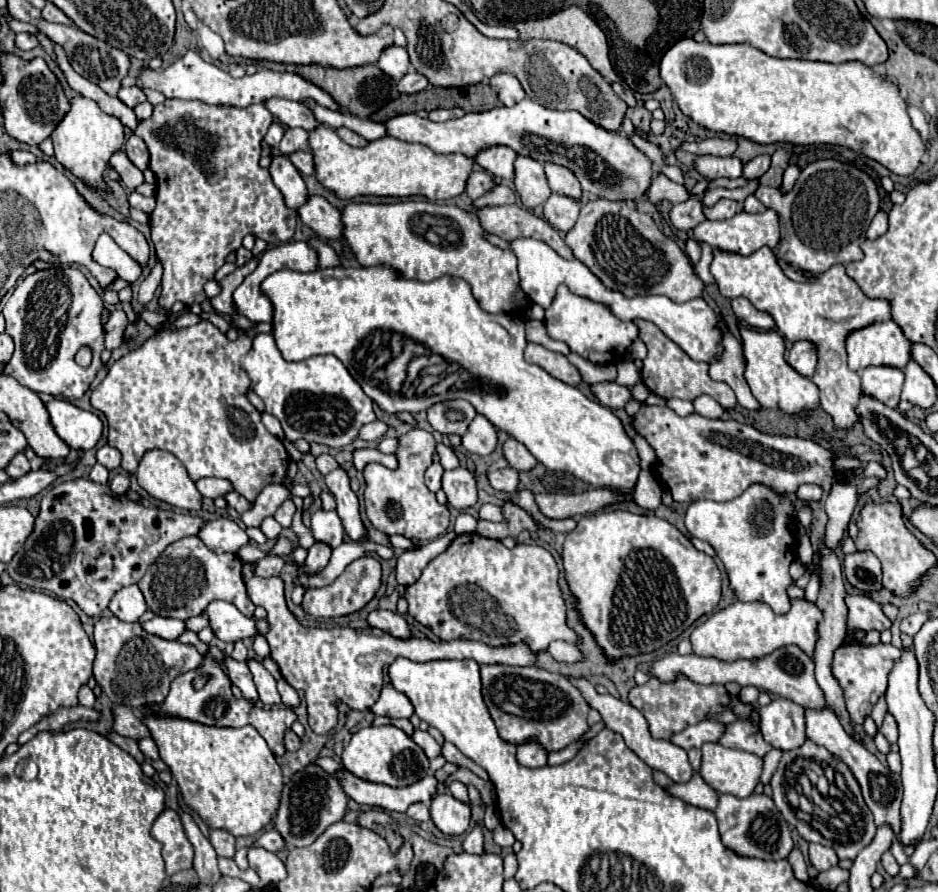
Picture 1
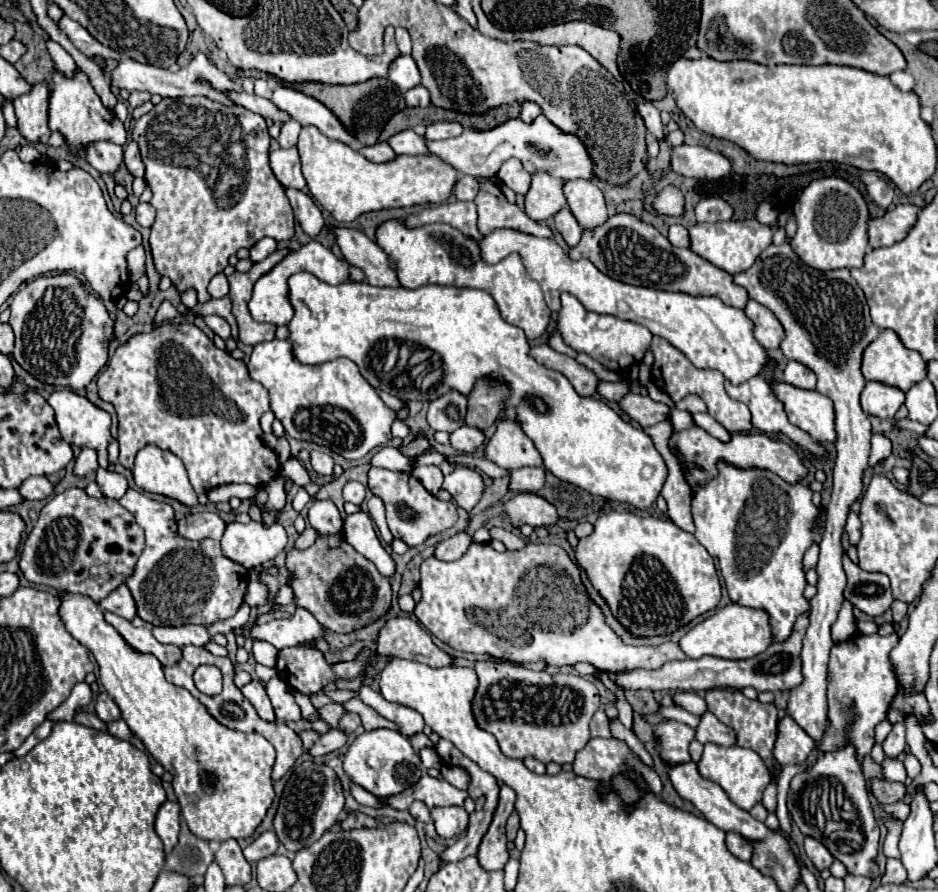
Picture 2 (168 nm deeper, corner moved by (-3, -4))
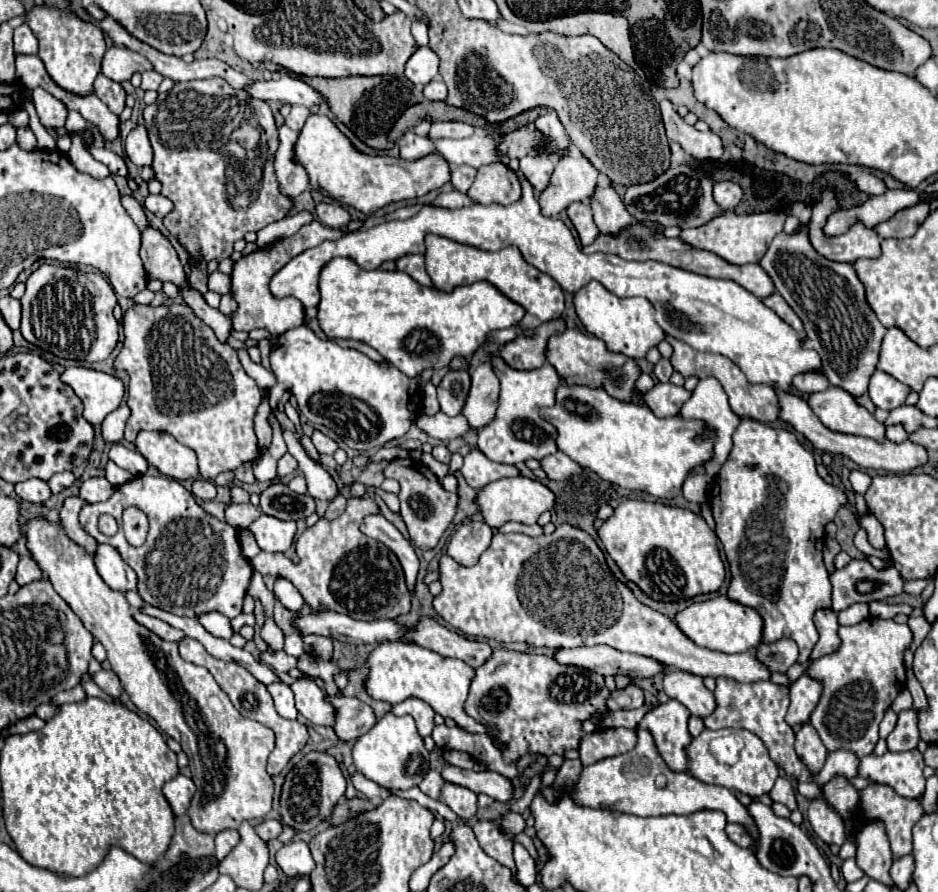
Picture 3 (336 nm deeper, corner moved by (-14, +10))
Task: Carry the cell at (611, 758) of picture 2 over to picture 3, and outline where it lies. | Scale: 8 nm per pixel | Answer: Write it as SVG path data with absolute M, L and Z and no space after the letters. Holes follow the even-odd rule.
M627 728L597 730L583 736L583 742L579 746L579 758L583 766L591 766L603 758L629 752L635 748L635 744L637 744L635 730L627 730Z

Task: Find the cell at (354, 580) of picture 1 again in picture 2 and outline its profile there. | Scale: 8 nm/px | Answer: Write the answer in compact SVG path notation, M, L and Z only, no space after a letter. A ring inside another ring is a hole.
M320 536L316 538L316 542L300 552L300 550L290 550L288 558L286 558L286 566L290 572L294 572L294 580L290 582L294 596L296 596L296 604L306 608L324 628L330 628L334 632L352 632L358 630L366 624L372 624L374 620L378 620L380 616L384 616L390 608L390 600L392 600L392 590L390 590L390 582L386 576L382 576L378 572L378 568L364 556L360 556L344 538L340 536Z

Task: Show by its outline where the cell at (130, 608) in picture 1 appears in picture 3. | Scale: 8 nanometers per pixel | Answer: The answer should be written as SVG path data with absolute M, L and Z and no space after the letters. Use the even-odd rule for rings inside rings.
M97 544L97 550L93 556L95 556L93 560L95 560L99 576L113 590L119 590L119 592L137 590L135 588L135 572L127 566L127 562L123 562L123 558L119 556L119 552L113 546Z

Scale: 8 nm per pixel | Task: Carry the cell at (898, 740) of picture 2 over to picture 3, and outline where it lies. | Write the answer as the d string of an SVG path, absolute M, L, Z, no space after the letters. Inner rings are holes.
M901 710L895 730L887 736L887 750L891 752L905 752L915 750L919 742L919 730L917 730L917 718L915 710Z

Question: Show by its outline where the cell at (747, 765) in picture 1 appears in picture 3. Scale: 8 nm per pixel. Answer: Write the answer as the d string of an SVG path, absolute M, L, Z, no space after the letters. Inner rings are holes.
M705 728L699 736L691 738L685 752L689 758L689 772L695 778L699 778L707 784L725 786L733 792L745 792L749 796L767 794L779 776L779 768L769 758L765 744L749 730L735 730L735 728L709 730L709 728Z

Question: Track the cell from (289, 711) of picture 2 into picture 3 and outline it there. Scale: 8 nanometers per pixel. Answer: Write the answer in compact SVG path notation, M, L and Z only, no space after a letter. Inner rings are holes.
M299 678L291 684L297 710L315 726L331 728L335 724L335 708L327 702L327 692L311 678Z

